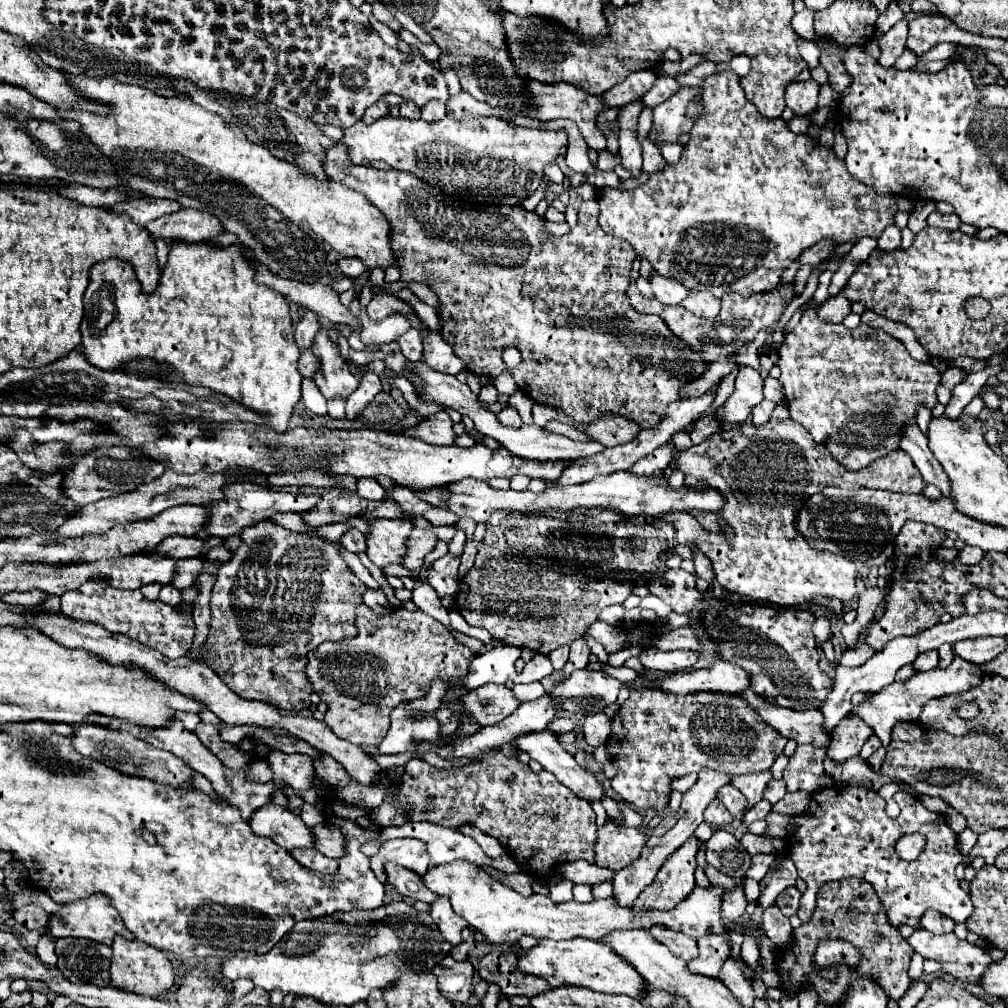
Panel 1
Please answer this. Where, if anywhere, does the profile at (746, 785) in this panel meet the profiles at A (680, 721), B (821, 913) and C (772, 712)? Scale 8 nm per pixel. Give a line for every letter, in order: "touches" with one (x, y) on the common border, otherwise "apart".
A: touches (750, 773)
B: apart
C: apart

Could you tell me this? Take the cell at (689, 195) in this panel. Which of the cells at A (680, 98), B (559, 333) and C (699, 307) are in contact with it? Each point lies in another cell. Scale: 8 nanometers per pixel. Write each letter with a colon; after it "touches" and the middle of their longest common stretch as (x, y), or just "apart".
A: touches (694, 86)
B: touches (610, 233)
C: touches (706, 291)

